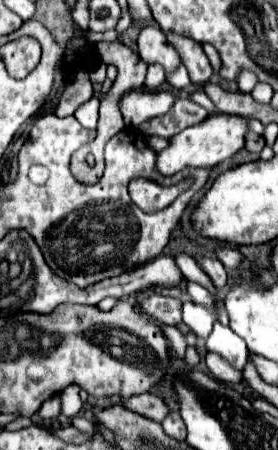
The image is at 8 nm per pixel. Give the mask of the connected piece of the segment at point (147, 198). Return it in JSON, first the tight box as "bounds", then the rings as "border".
{"bounds":[129,180,191,212],"border":[[[133,180],[129,184],[129,194],[133,204],[137,204],[143,212],[157,212],[169,206],[175,196],[179,196],[191,185],[188,180],[183,186],[171,186],[171,188],[161,188],[149,180]]]}

